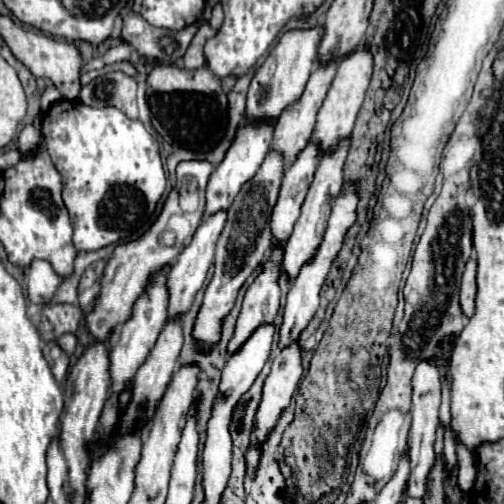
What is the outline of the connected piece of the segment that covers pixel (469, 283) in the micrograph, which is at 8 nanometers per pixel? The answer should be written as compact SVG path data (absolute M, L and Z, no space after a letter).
M468 260L460 286L460 306L464 316L468 318L474 314L474 298L476 298L476 260Z

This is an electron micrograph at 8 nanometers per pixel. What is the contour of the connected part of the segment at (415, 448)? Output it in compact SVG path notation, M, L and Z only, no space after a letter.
M420 362L414 378L412 378L412 428L410 428L410 478L406 486L406 496L414 498L424 498L428 490L428 474L432 472L436 464L436 452L434 452L434 442L436 442L436 428L440 424L438 420L438 408L440 408L440 372L436 366L428 362Z

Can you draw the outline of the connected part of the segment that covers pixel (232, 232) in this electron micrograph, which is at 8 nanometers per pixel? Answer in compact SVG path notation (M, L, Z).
M268 152L258 174L248 184L244 184L242 192L236 196L234 204L228 210L226 226L216 244L214 278L204 292L204 302L202 302L202 308L198 312L198 318L192 330L192 338L196 340L198 350L206 350L206 346L214 346L214 342L218 342L222 334L222 322L226 314L230 314L230 310L234 308L238 290L242 288L246 278L252 274L252 270L264 262L266 250L272 246L270 214L278 198L282 176L284 176L284 164L282 164L280 154Z

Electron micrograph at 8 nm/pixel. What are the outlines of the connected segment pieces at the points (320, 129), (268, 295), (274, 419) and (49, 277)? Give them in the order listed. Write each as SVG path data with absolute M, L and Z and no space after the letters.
M358 50L350 56L346 56L342 60L342 64L338 66L336 78L334 78L334 82L328 90L328 96L326 96L320 112L318 112L316 126L314 126L314 132L310 138L310 142L314 142L314 146L318 146L322 154L326 154L326 150L334 150L334 142L338 142L338 138L350 136L356 114L364 102L364 94L366 94L370 76L372 76L372 56L368 50Z
M274 244L270 260L264 262L264 272L254 280L254 284L246 290L242 310L236 322L234 336L228 344L228 356L254 334L262 322L274 322L280 306L280 288L278 288L278 276L280 276L280 258L282 258L282 246Z
M292 344L290 348L284 348L272 362L272 370L268 374L268 378L264 380L264 388L262 388L262 400L260 400L260 406L256 410L256 416L254 416L254 432L252 432L252 444L246 452L246 474L250 478L256 476L256 470L258 470L258 464L260 464L260 456L262 456L262 442L268 440L270 432L276 428L280 416L282 416L282 410L288 408L290 400L292 400L292 394L296 392L298 388L298 382L300 382L300 376L302 376L302 362L300 362L300 354L302 350L298 348L298 344Z
M34 260L28 268L28 298L32 304L46 304L54 296L62 278L46 260Z

